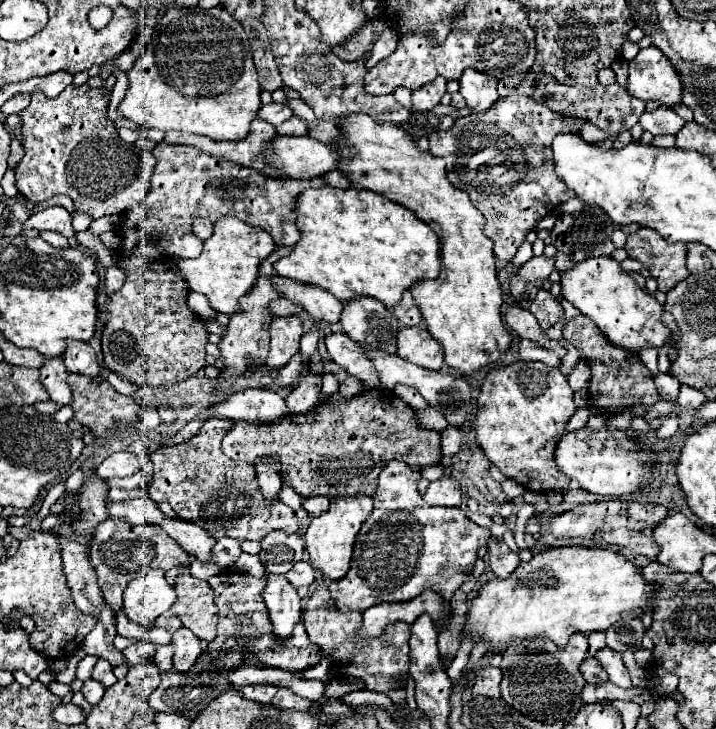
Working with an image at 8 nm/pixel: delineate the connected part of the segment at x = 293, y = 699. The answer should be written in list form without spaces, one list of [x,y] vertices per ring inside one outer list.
[[[281,687],[275,697],[273,697],[273,707],[285,711],[285,709],[297,709],[297,711],[309,711],[309,705],[311,701],[309,699],[303,699],[299,695],[293,695],[293,691],[289,691],[287,687]]]

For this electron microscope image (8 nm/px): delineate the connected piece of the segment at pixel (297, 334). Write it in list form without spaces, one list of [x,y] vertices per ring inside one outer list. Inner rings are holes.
[[[297,315],[275,317],[269,325],[269,355],[265,363],[271,369],[279,369],[299,351],[299,339],[303,335],[303,321]]]

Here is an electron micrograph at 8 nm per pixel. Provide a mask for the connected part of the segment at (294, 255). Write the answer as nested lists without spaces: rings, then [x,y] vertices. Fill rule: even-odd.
[[[325,185],[321,189],[305,189],[295,199],[293,213],[301,239],[295,243],[293,251],[287,257],[273,263],[275,273],[281,277],[319,285],[341,301],[353,299],[357,295],[375,297],[387,309],[391,309],[401,301],[403,291],[407,291],[413,285],[413,281],[435,279],[439,275],[441,261],[439,239],[435,231],[427,223],[417,219],[417,215],[411,209],[385,199],[381,193],[359,187],[337,189],[331,185]]]

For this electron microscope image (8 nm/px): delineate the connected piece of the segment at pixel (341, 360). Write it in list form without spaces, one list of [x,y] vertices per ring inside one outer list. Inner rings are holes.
[[[333,333],[323,339],[325,339],[325,347],[327,347],[331,359],[339,367],[345,367],[349,371],[349,375],[361,379],[365,383],[365,389],[379,387],[377,371],[375,371],[373,363],[369,363],[369,359],[359,351],[355,341],[351,341],[345,333]]]

